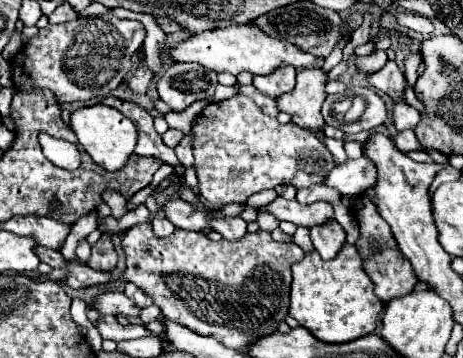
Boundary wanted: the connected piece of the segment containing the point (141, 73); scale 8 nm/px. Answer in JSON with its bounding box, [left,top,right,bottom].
[129,52,155,94]

